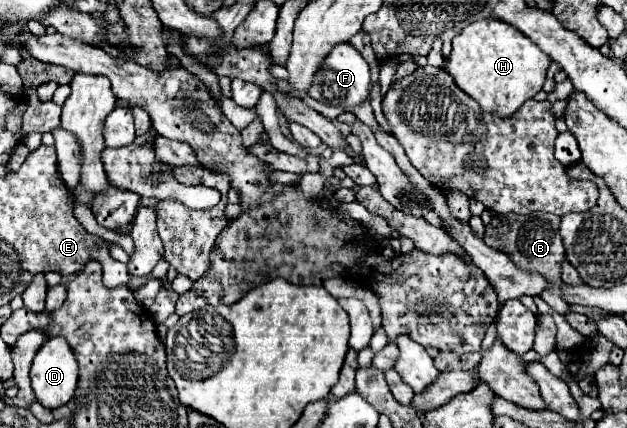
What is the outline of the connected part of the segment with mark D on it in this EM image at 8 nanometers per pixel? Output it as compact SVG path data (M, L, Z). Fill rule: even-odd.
M56 336L56 338L50 338L48 342L44 342L44 346L34 356L30 378L32 378L32 390L36 394L36 400L48 410L56 410L74 398L74 390L76 390L76 382L78 382L78 362L76 362L68 342L62 336Z

